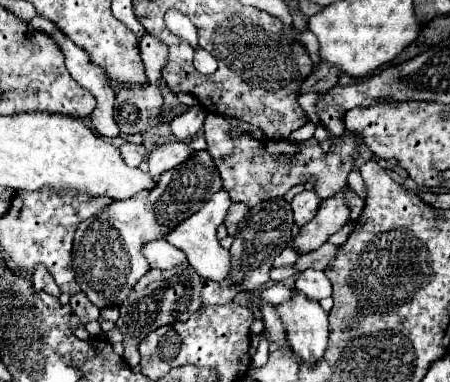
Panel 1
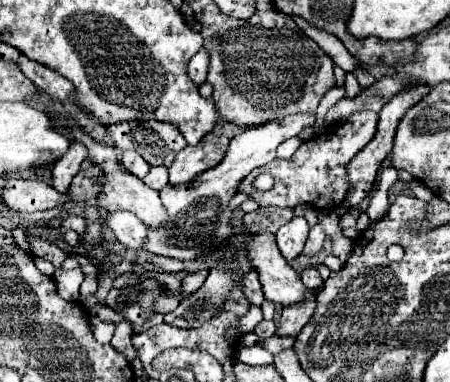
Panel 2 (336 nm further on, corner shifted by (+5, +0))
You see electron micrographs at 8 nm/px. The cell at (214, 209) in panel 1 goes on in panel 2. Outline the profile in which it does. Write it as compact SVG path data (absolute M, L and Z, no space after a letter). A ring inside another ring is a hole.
M74 128L70 132L70 138L76 140L76 142L82 142L88 146L88 158L98 164L102 170L104 170L104 176L106 176L106 182L104 182L104 188L98 196L98 206L106 208L108 212L132 212L136 214L146 226L150 228L162 228L166 222L168 222L168 214L166 214L166 208L162 206L162 200L160 200L160 194L156 190L152 190L150 186L146 186L140 178L136 178L134 174L122 170L118 166L118 160L116 160L116 150L108 144L98 144L94 142L86 132L80 132L78 128Z

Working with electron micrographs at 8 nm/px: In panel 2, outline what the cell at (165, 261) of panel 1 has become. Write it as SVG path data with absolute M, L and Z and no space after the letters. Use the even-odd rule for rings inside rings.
M110 212L106 216L106 224L124 248L142 250L144 244L148 242L148 236L146 236L148 226L130 212Z

